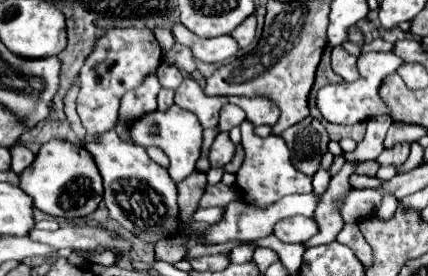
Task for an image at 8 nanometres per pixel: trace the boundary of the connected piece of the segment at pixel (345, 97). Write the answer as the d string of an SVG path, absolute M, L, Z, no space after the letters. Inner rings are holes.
M366 52L366 54L360 54L360 58L358 58L360 78L356 82L330 84L330 86L324 86L322 90L318 90L318 94L320 94L320 114L332 124L354 124L354 122L360 122L364 118L368 120L376 114L386 114L388 108L380 100L378 88L380 88L382 80L390 72L396 72L396 68L400 64L402 64L402 60L398 56L394 56L392 52Z

